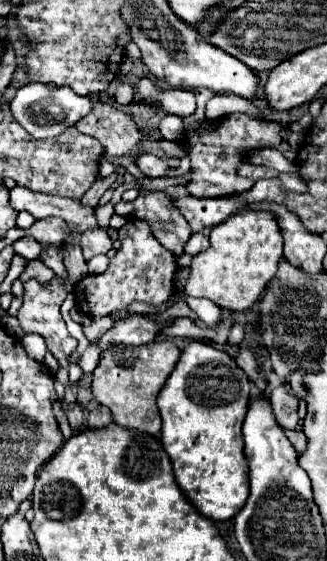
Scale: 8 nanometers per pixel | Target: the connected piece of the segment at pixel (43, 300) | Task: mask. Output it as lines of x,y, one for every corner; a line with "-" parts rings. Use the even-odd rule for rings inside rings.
53,276
47,284
41,284
37,280
29,280
25,284
25,302
23,302
17,319
19,320
21,327
27,334
29,332
35,332
35,334
41,334
47,342
47,348
53,352
53,356
59,360
60,367
66,368
69,371
70,385
65,388
65,396
62,401
62,410
67,416
68,412
72,409
77,401
76,396
72,392
72,386
79,381
83,376
83,371
79,365
72,365
67,361
71,350
77,346
77,340
67,332
67,326
65,326
65,320
61,316
61,304
65,302
67,298
67,290
65,290
65,284
61,278

